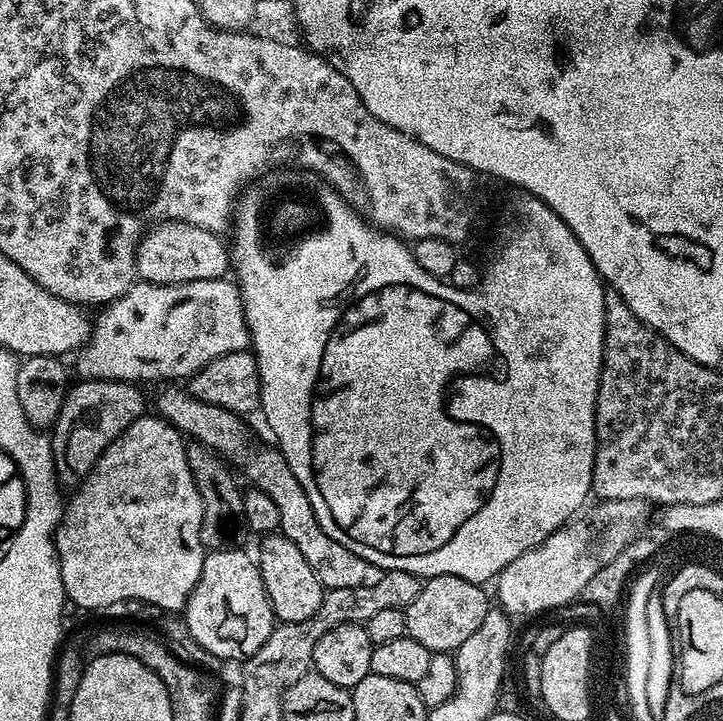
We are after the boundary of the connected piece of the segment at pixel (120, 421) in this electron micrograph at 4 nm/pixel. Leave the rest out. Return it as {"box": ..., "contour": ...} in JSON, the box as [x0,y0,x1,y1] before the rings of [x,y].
{"box":[51,380,145,476],"contour":[[[86,380],[69,387],[64,405],[56,416],[54,431],[51,433],[52,450],[59,459],[76,475],[87,476],[89,470],[98,462],[100,455],[125,432],[139,416],[145,415],[144,396],[135,383],[126,380]]]}

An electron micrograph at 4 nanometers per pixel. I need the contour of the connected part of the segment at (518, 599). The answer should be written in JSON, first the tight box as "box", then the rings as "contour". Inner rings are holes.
{"box":[497,499,650,616],"contour":[[[636,499],[601,501],[596,505],[600,512],[592,516],[590,522],[568,530],[564,525],[554,532],[550,537],[544,539],[538,546],[532,547],[525,554],[514,558],[510,565],[504,567],[497,577],[499,607],[509,615],[530,616],[552,608],[558,608],[578,600],[584,593],[587,582],[602,568],[607,558],[616,554],[616,550],[640,528],[643,524],[650,522],[650,506],[647,501]]]}

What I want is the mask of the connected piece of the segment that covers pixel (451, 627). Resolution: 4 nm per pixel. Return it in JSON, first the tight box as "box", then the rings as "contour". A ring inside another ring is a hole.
{"box":[405,576,490,654],"contour":[[[429,576],[423,581],[426,586],[424,594],[418,594],[418,602],[414,602],[414,608],[409,608],[412,612],[412,618],[405,618],[405,630],[407,636],[414,638],[414,642],[422,642],[422,646],[426,646],[426,650],[431,652],[447,652],[449,654],[455,653],[456,649],[462,646],[462,642],[466,642],[466,638],[470,638],[470,634],[474,634],[474,630],[478,630],[478,626],[482,626],[482,618],[486,618],[490,607],[488,596],[484,593],[485,589],[481,585],[470,582],[461,576]],[[458,586],[462,586],[462,592],[466,590],[466,610],[456,606],[444,606],[448,604],[452,594],[452,602],[464,602],[458,600],[458,596],[454,598],[454,594],[460,594]]]}

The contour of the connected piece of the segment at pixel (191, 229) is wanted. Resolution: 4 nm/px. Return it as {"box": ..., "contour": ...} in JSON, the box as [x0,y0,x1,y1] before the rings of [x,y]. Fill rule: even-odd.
{"box":[136,220,230,284],"contour":[[[165,220],[153,224],[136,246],[136,275],[150,284],[185,284],[194,280],[218,280],[230,272],[230,252],[217,233],[187,224]]]}

